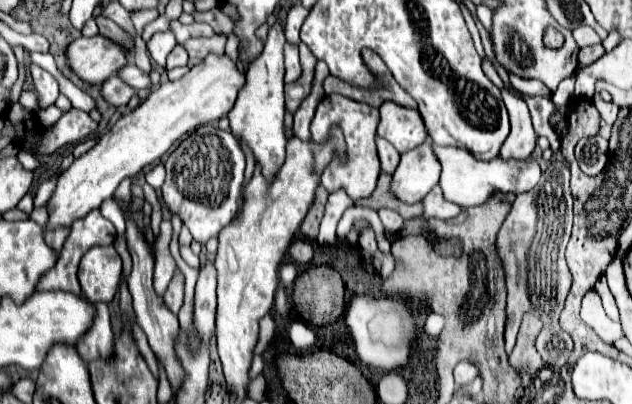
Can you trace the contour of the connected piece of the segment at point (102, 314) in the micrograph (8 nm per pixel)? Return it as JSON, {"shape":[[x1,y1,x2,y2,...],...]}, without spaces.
{"shape":[[93,303,93,307,95,319,87,329,87,335,83,335,83,339,79,339,79,343,75,345,85,361,93,361,99,357,107,359,113,355,113,331,109,323,109,309,105,303]]}

